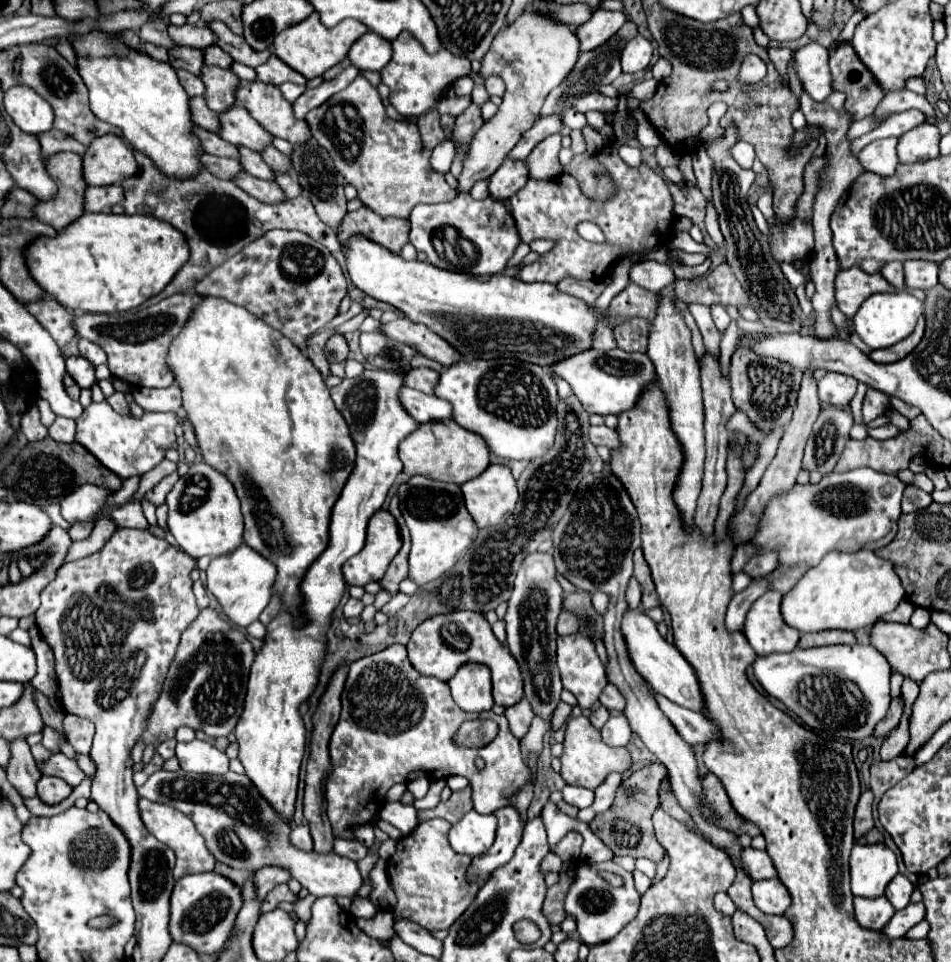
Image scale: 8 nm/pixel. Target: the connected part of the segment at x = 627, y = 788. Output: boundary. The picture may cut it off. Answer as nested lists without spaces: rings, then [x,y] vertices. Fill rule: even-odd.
[[[661,763],[645,765],[637,771],[633,771],[627,779],[621,781],[613,807],[605,813],[595,815],[591,821],[591,831],[615,853],[615,855],[631,855],[631,857],[647,857],[653,863],[659,863],[665,857],[665,849],[659,845],[653,833],[651,815],[657,809],[659,803],[659,783],[667,775],[665,767]]]

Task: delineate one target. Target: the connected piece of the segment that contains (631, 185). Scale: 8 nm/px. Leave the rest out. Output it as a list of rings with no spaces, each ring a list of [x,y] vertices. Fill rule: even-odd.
[[[615,139],[613,143],[605,145],[597,153],[599,163],[605,167],[607,175],[611,177],[615,185],[615,193],[605,201],[589,199],[581,191],[577,179],[567,173],[549,181],[529,179],[525,187],[509,199],[513,207],[513,219],[517,223],[517,229],[523,241],[527,243],[533,239],[555,241],[555,247],[549,253],[541,255],[535,263],[521,267],[517,279],[525,283],[533,283],[533,281],[559,283],[565,277],[599,279],[599,277],[607,277],[609,269],[625,255],[643,253],[659,245],[667,245],[667,241],[673,237],[673,231],[675,231],[673,197],[669,193],[669,187],[665,179],[657,175],[649,165],[641,163],[639,167],[629,167],[625,161],[621,161],[619,157],[621,145],[623,143]],[[619,219],[623,223],[623,229],[619,225]],[[581,221],[591,221],[599,225],[605,235],[605,243],[591,243],[583,239],[577,233],[577,225]]]

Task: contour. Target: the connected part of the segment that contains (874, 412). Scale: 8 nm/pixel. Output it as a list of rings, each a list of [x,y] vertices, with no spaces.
[[[867,389],[865,401],[863,401],[863,421],[869,423],[869,421],[877,419],[879,415],[885,413],[887,407],[889,407],[887,395],[883,395],[881,391],[875,391],[875,389]]]

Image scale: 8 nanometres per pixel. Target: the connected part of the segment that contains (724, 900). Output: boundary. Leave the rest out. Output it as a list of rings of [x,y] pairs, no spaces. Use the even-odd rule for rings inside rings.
[[[719,892],[714,896],[714,907],[727,916],[732,916],[736,906],[726,892]]]

